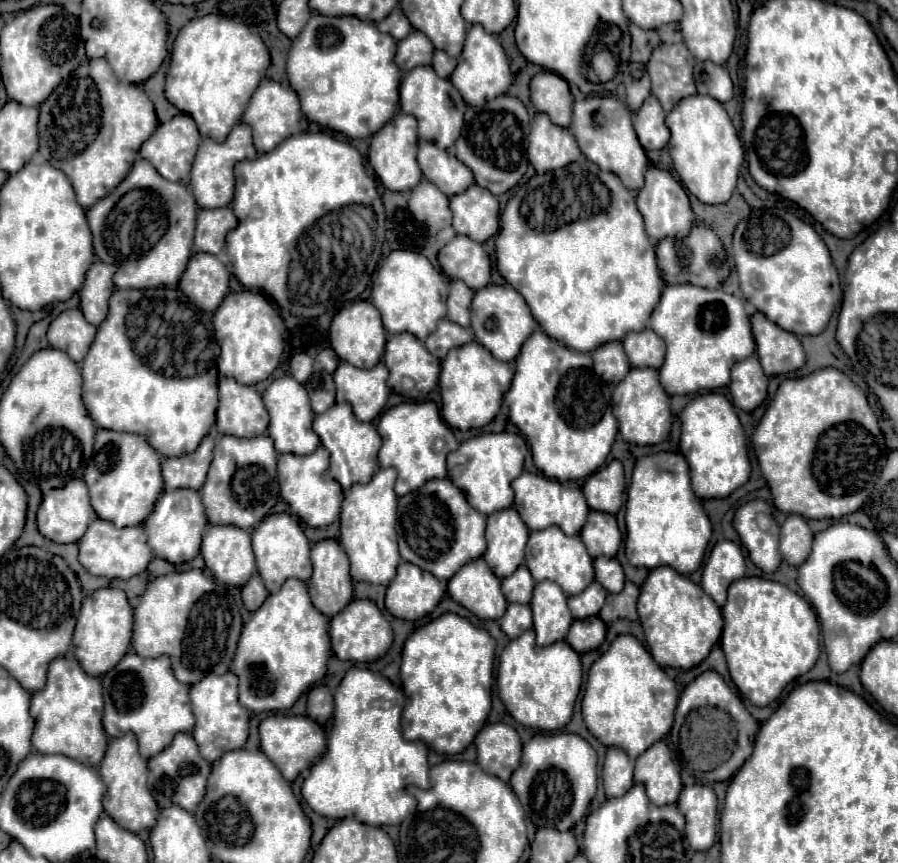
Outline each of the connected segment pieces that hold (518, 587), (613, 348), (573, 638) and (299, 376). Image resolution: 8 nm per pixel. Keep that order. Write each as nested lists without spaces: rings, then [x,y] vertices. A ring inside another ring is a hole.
[[[519,565],[511,577],[505,577],[501,581],[501,585],[503,585],[505,599],[509,603],[529,603],[533,597],[535,581],[533,581],[529,569],[525,565]]]
[[[611,341],[609,345],[601,345],[601,349],[595,349],[591,353],[591,357],[595,363],[595,367],[593,367],[595,373],[613,385],[617,385],[631,369],[619,341]]]
[[[587,617],[587,619],[575,619],[573,629],[569,629],[567,643],[577,649],[577,653],[587,653],[597,649],[605,639],[607,625],[599,617]]]
[[[297,353],[291,359],[291,375],[299,381],[305,383],[313,373],[313,357],[309,357],[307,353]]]

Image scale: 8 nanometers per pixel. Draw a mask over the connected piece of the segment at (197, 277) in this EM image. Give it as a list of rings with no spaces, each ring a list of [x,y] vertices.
[[[193,253],[179,289],[203,311],[213,313],[229,291],[229,271],[211,253]]]

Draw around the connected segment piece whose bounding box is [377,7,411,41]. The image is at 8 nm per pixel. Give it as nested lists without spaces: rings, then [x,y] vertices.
[[[395,7],[393,13],[383,19],[381,23],[377,23],[377,29],[381,29],[381,33],[389,33],[391,37],[395,37],[397,41],[399,39],[405,39],[409,33],[411,33],[411,25],[409,25],[409,19],[403,15],[401,7]]]

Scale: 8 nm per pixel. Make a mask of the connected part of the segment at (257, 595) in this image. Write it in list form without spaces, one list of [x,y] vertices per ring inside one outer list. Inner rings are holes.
[[[255,573],[255,575],[247,581],[247,585],[241,589],[243,605],[245,605],[247,611],[259,609],[259,607],[263,605],[263,601],[267,599],[267,595],[269,595],[269,591],[265,589],[265,585],[263,585],[263,581],[261,581],[261,577],[259,577],[257,573]]]

